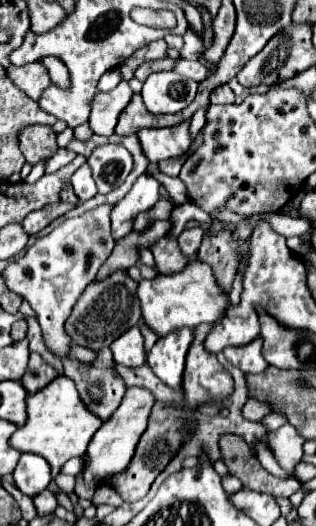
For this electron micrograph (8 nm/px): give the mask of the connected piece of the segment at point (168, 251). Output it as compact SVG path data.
M162 238L158 240L154 246L150 246L154 258L156 258L156 268L162 274L172 274L172 272L180 272L182 266L186 266L186 256L182 256L182 252L178 250L176 238L168 240Z

